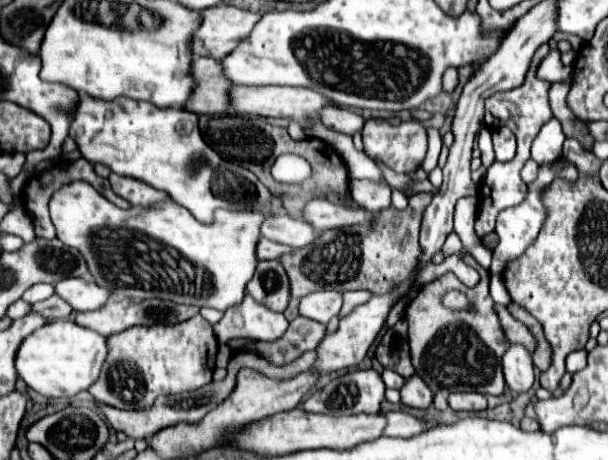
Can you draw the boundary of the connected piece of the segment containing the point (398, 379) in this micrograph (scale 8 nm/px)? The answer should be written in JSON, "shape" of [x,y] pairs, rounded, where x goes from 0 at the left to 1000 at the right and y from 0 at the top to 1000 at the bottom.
{"shape":[[[632,804],[628,826],[632,826],[635,843],[651,843],[651,848],[658,848],[658,843],[664,839],[664,822],[661,822],[658,813],[648,813],[648,804]]]}

